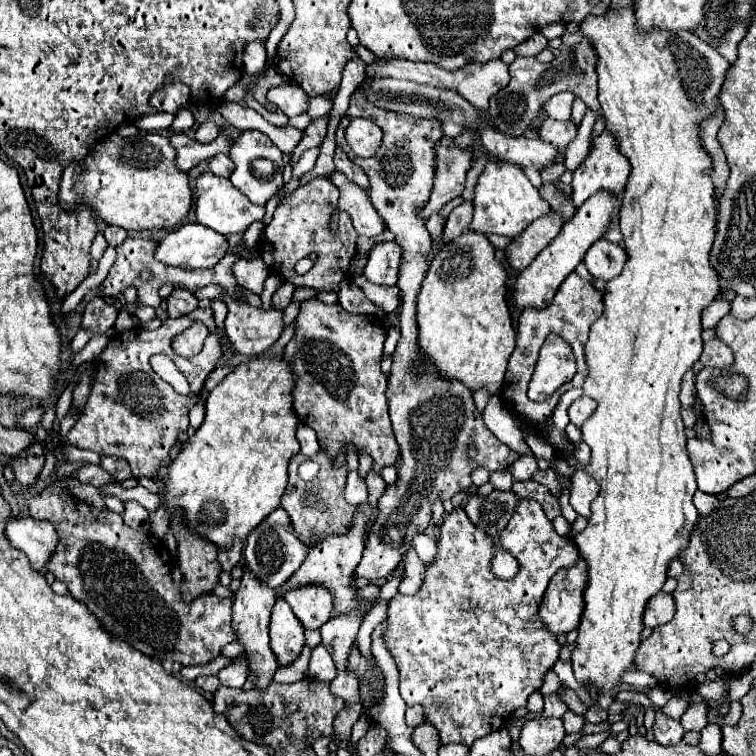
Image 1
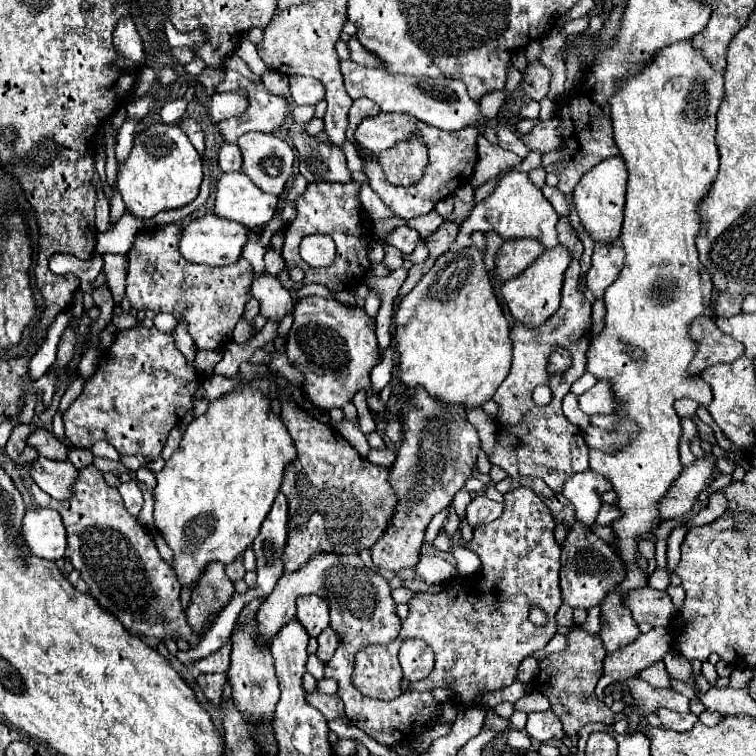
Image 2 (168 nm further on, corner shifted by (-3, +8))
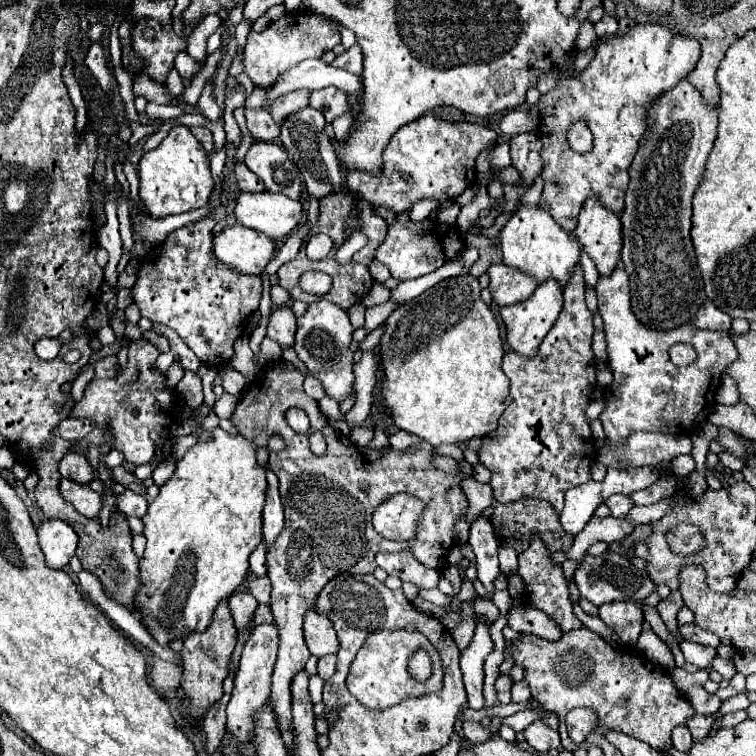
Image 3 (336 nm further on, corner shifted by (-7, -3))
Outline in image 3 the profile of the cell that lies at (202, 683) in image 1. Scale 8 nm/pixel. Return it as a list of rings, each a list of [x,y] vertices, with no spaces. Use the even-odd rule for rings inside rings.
[[[224,694],[218,702],[214,702],[210,706],[210,710],[206,712],[206,716],[202,720],[202,730],[208,738],[208,744],[206,744],[208,754],[212,754],[220,746],[220,740],[222,740],[222,734],[226,728],[226,704],[228,704],[228,700],[230,700],[230,696]]]

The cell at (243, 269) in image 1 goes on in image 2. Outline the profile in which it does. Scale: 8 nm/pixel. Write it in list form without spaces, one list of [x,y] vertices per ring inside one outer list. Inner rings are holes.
[[[268,273],[256,275],[252,283],[252,297],[260,303],[260,313],[268,321],[280,321],[284,315],[292,313],[294,301],[290,293],[280,285],[280,281]]]

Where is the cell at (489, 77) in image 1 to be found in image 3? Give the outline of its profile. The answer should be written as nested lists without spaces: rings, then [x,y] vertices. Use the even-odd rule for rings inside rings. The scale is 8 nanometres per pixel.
[[[356,44],[356,46],[348,48],[344,54],[340,54],[340,56],[334,60],[334,64],[336,64],[338,68],[346,68],[348,72],[360,76],[360,74],[362,74],[362,52],[360,52],[360,46]]]

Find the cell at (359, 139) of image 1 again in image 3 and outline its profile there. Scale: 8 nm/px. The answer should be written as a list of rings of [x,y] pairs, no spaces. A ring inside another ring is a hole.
[[[424,114],[418,120],[404,124],[388,142],[382,152],[384,166],[380,176],[364,170],[348,170],[346,186],[350,192],[368,200],[372,206],[384,206],[394,210],[396,214],[404,214],[418,200],[430,198],[440,206],[452,202],[466,188],[476,184],[476,156],[488,144],[496,140],[496,132],[478,126],[478,124],[448,124],[442,118],[432,114]],[[402,172],[410,176],[410,180],[402,180]]]

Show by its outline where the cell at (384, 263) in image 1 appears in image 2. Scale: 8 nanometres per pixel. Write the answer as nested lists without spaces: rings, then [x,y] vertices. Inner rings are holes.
[[[402,225],[402,227],[392,229],[385,241],[401,251],[402,254],[412,254],[422,239],[420,239],[420,233],[416,229]]]

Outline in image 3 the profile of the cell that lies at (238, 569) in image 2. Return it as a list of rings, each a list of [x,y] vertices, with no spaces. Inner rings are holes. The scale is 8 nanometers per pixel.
[[[238,590],[238,592],[234,592],[228,598],[228,606],[232,610],[236,628],[248,628],[248,630],[252,630],[252,624],[250,622],[252,622],[252,614],[254,614],[254,610],[258,606],[256,598],[250,592]]]

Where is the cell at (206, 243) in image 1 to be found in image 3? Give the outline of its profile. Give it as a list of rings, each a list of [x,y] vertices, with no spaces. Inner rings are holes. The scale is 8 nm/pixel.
[[[240,224],[224,228],[212,238],[212,254],[216,260],[242,274],[262,274],[272,260],[272,252],[274,242],[268,236]]]

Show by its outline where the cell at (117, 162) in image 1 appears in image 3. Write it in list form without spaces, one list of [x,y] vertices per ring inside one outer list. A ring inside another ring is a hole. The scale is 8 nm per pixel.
[[[174,126],[158,148],[142,156],[138,162],[138,180],[140,202],[152,218],[166,218],[202,208],[214,188],[208,156],[202,144],[190,134],[186,126]]]

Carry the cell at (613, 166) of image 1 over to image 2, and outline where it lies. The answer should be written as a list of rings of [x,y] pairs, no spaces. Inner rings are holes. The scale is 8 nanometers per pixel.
[[[610,157],[592,167],[574,189],[574,207],[578,211],[582,227],[594,243],[614,243],[620,237],[624,217],[624,195],[626,195],[628,171],[622,157]]]

